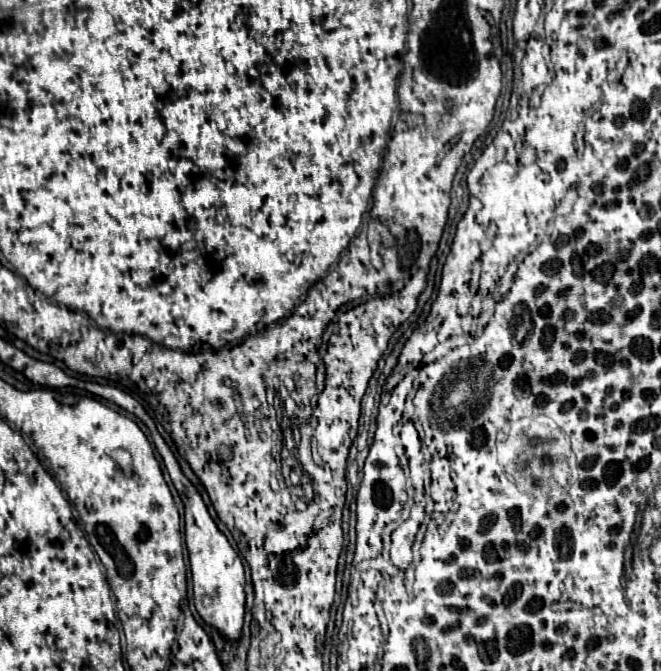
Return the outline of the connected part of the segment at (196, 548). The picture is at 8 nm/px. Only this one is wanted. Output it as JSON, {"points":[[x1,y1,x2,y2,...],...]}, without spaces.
{"points":[[98,385,98,395,108,399,108,401,112,401,112,403,116,403,116,405,120,405,122,409,134,413,150,429,152,441,154,441,160,457,164,459,164,465,166,465,168,475,172,479,172,485,176,487,176,491,180,493,180,499,184,503,184,527,186,527,184,535,186,535,186,547,188,547,188,559,190,559,190,573,192,573,192,585,194,585,196,611,202,615,202,619,208,625,216,627,226,639,230,639,230,641,240,639,240,631,242,631,242,623,244,623,244,567,242,567,242,561,240,561,238,553,230,545,228,537,214,523,214,519,208,513,208,507,204,505,198,489,182,473,174,453,170,451,166,441,158,433,156,423,146,413,146,409,142,409,142,405,132,395,128,395,126,391,122,391,118,387,112,387,112,385]]}

